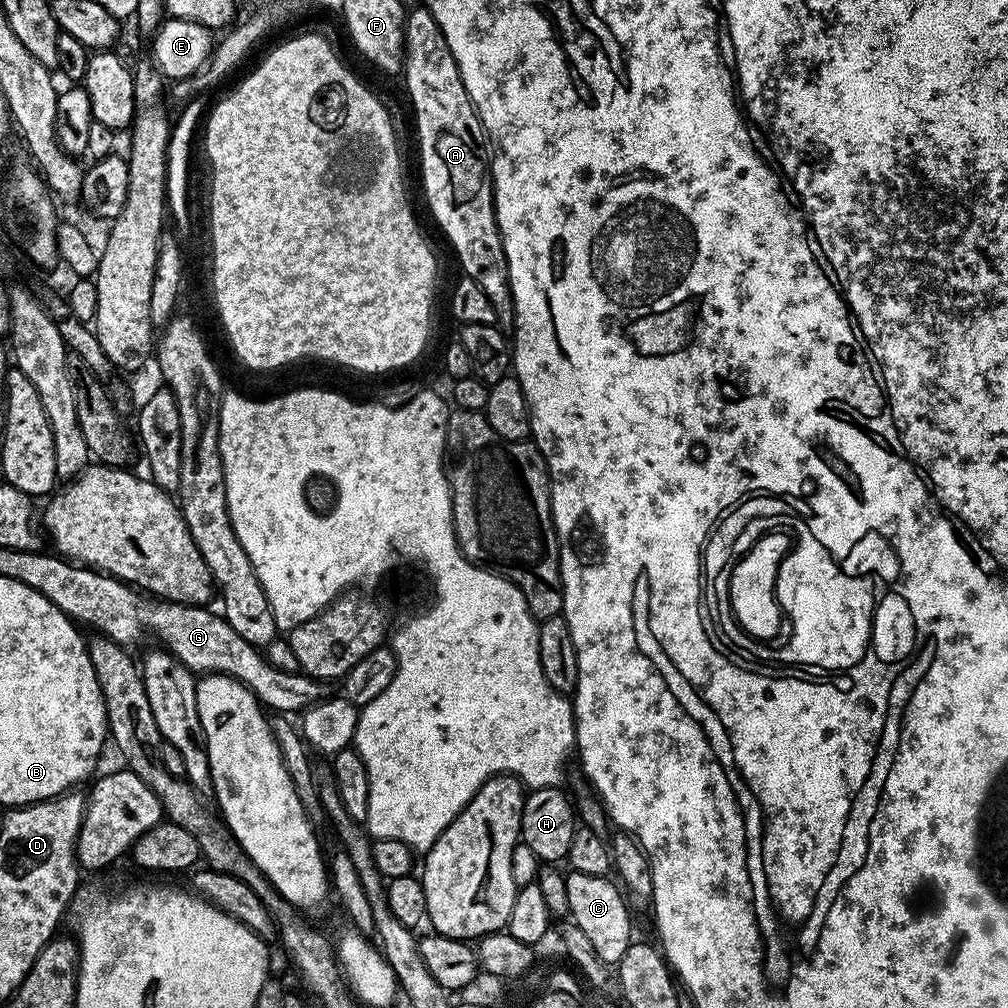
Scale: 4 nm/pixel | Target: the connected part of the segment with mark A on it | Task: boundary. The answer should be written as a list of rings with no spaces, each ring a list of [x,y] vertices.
[[[420,6],[407,13],[404,18],[404,63],[402,65],[402,77],[404,76],[404,84],[408,87],[408,96],[412,99],[412,108],[416,111],[416,136],[420,139],[420,172],[424,175],[424,196],[428,199],[428,208],[432,211],[432,216],[436,219],[438,227],[444,231],[446,239],[452,243],[452,248],[456,251],[456,256],[460,259],[460,272],[470,277],[474,282],[478,282],[478,286],[482,286],[482,290],[486,293],[486,298],[490,298],[490,306],[494,306],[497,321],[501,325],[511,325],[516,318],[516,311],[512,305],[512,291],[508,285],[508,267],[506,266],[506,256],[504,247],[502,246],[502,238],[498,230],[498,222],[496,221],[496,203],[492,197],[492,174],[490,171],[490,160],[484,156],[484,144],[486,145],[486,133],[480,115],[476,113],[476,107],[472,105],[470,94],[466,90],[466,86],[462,82],[462,74],[458,62],[454,58],[454,54],[450,50],[450,46],[446,42],[446,38],[442,34],[442,30],[438,26],[438,22],[434,18],[434,14],[426,6]]]

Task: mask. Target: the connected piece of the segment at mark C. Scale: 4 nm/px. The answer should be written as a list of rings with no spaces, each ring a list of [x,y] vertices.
[[[569,871],[564,880],[571,923],[578,925],[582,934],[590,938],[590,946],[598,958],[609,966],[619,965],[622,954],[626,954],[628,945],[634,940],[632,916],[628,913],[630,904],[623,891],[608,876]]]

